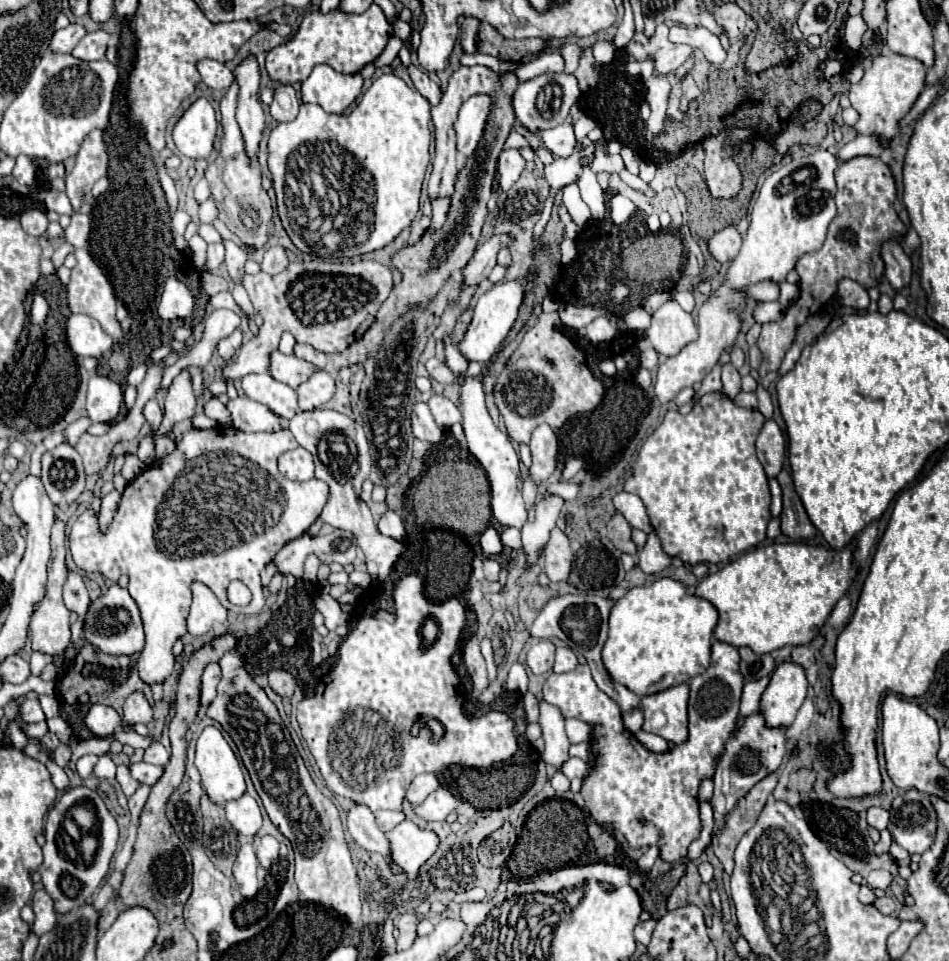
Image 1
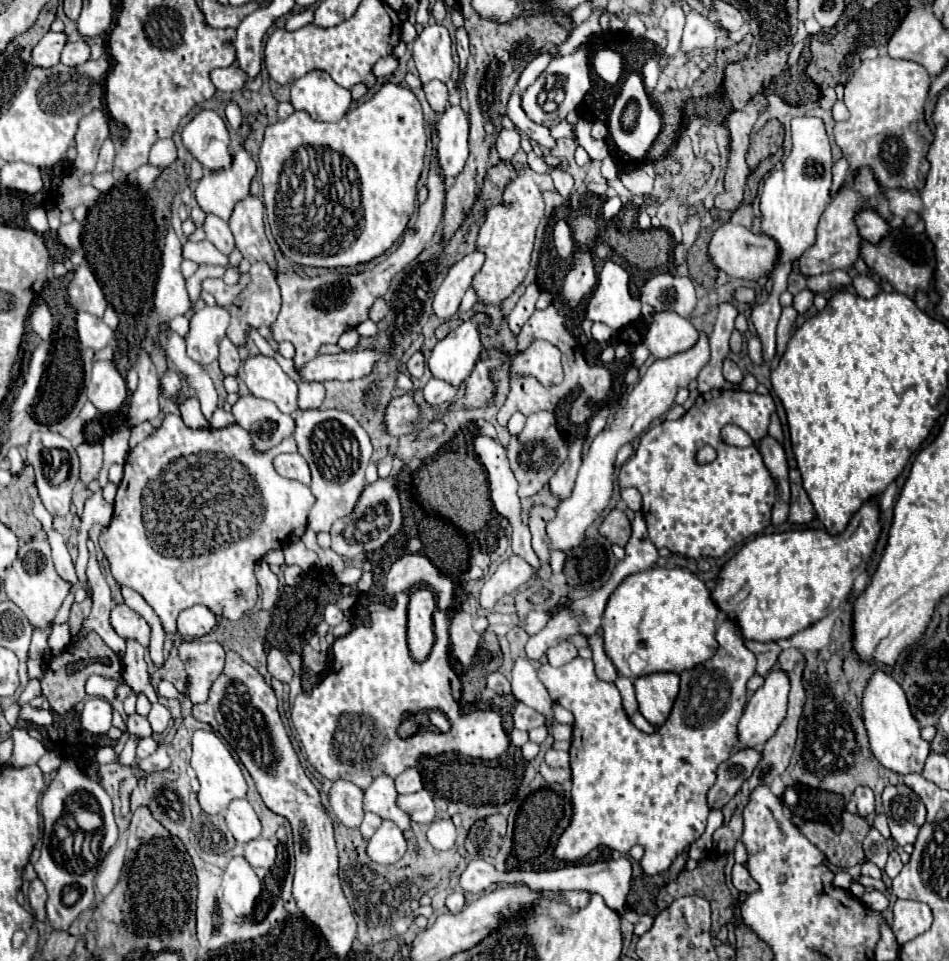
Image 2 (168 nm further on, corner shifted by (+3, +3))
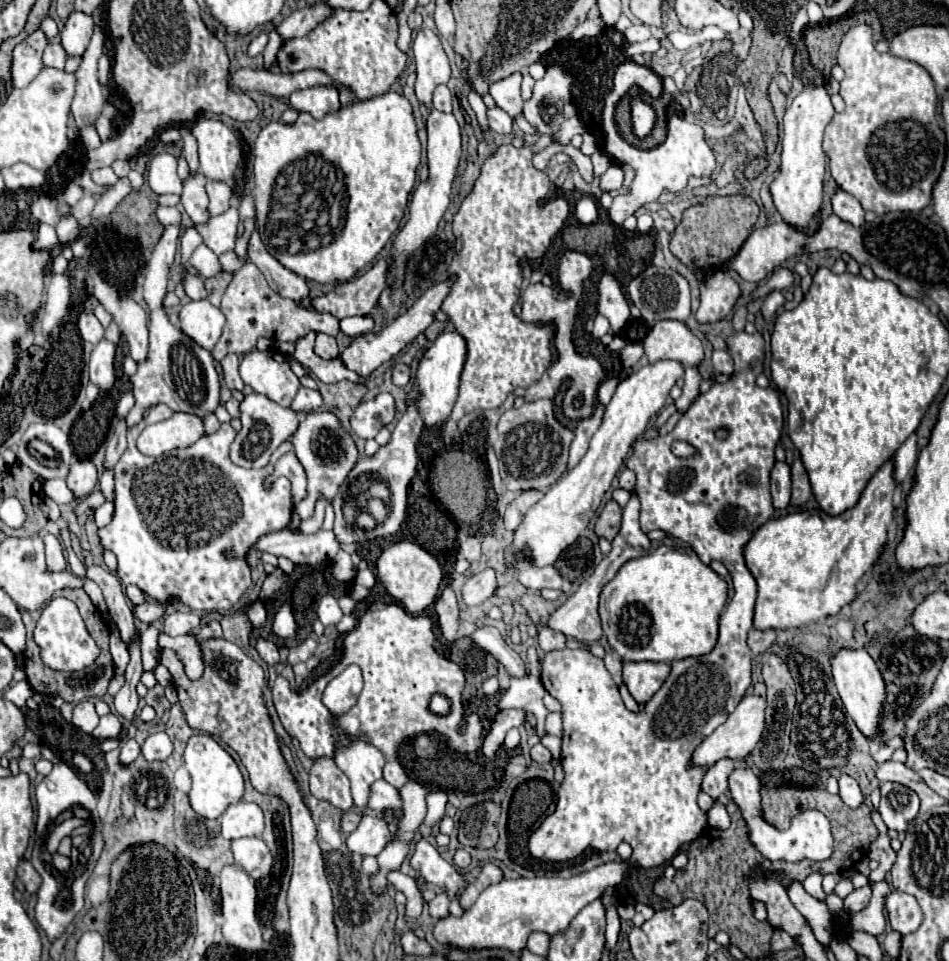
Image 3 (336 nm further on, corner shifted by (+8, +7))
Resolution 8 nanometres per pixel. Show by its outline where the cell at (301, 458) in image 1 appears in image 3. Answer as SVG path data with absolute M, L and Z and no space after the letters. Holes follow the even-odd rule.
M294 452L284 454L276 466L274 466L276 476L286 476L292 484L292 502L298 504L302 498L306 498L306 474L302 470L302 464L298 462Z

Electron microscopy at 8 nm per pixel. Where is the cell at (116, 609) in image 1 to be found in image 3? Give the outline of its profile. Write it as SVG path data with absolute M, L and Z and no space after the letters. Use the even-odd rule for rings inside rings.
M166 598L166 602L144 602L144 604L136 606L134 616L144 624L152 624L154 620L160 620L164 616L166 608L172 604L178 604L178 598Z

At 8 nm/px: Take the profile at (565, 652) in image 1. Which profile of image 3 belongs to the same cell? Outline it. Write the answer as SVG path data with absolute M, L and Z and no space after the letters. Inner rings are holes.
M544 626L538 632L538 644L544 652L552 652L552 650L562 650L566 646L566 636L562 632L554 632L548 626Z

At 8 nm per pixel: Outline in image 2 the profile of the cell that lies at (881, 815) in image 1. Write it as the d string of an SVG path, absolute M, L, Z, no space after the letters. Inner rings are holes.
M859 786L855 790L855 796L857 796L857 810L861 816L869 816L875 812L875 796L873 796L871 788Z

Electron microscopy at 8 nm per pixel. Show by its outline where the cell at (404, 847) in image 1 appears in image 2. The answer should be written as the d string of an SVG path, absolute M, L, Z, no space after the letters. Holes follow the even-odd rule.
M383 820L379 830L367 844L367 854L379 864L395 864L407 852L407 838L391 820Z

